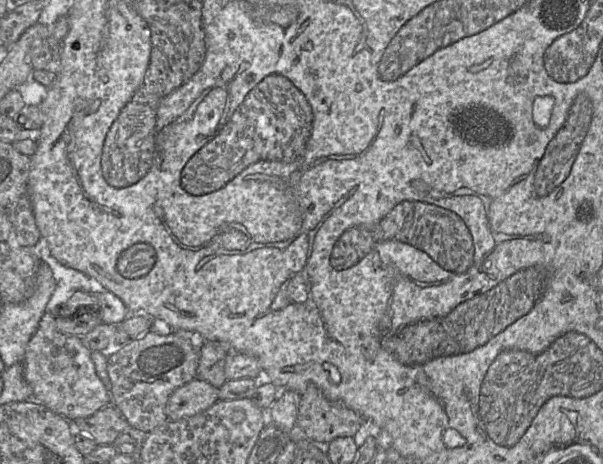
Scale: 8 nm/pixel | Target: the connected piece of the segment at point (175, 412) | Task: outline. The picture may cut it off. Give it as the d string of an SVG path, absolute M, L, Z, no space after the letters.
M195 377L169 396L166 414L168 420L177 421L203 412L218 400L219 388Z

